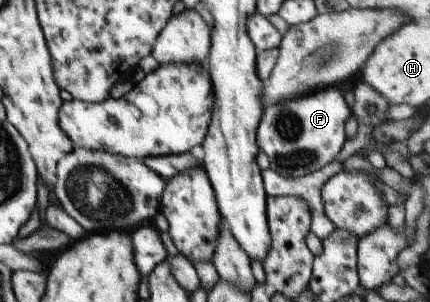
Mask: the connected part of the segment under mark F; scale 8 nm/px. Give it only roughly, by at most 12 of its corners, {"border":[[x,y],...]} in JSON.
{"border":[[338,86],[268,104],[257,142],[302,177],[334,161],[353,111]]}

